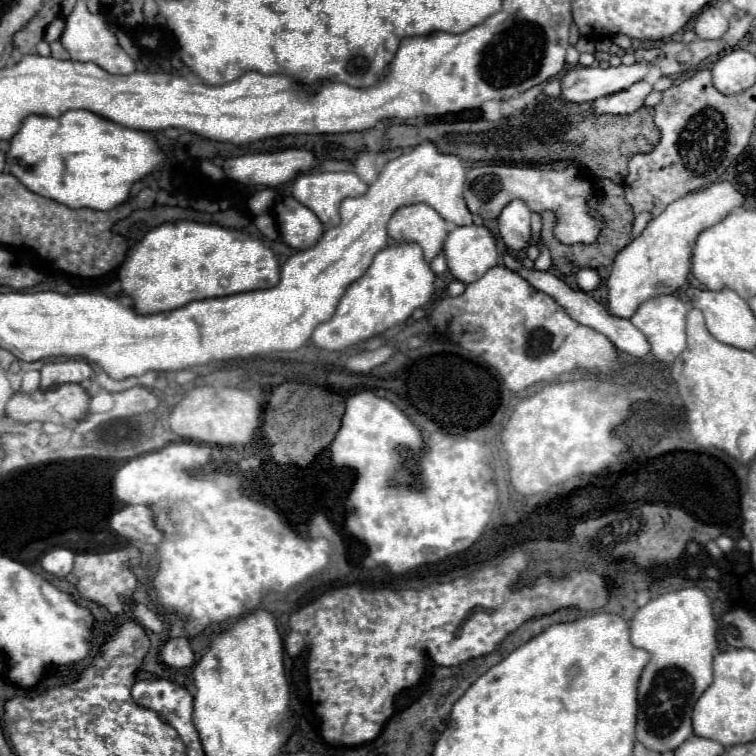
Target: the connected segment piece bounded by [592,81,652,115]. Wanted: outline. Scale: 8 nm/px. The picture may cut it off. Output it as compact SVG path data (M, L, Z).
M638 81L632 87L618 91L614 95L606 95L602 99L596 99L592 103L592 115L604 115L604 113L618 113L628 115L642 107L646 95L652 91L652 85L648 81Z

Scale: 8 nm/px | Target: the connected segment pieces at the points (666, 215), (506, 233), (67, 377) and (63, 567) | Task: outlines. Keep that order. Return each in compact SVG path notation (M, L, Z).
M714 183L708 189L688 193L682 199L670 203L654 221L646 225L640 237L632 239L614 259L612 271L606 279L608 301L606 307L610 315L630 319L634 311L646 299L654 299L654 295L674 295L690 273L690 255L694 249L696 237L714 223L722 221L732 209L742 207L744 195L732 187L732 183Z
M510 201L498 217L499 237L512 253L530 245L530 209L524 201Z
M82 359L48 361L44 363L40 373L42 373L42 379L40 379L42 389L62 385L62 383L82 383L86 379L92 379L94 375L90 361L82 361Z
M52 549L42 557L40 565L46 573L54 577L66 577L72 571L74 555L68 549Z

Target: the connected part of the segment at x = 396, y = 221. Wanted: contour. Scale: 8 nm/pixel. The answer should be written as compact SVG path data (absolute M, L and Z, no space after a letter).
M408 205L394 213L388 223L388 235L394 243L416 243L430 263L444 245L448 233L446 221L428 205Z

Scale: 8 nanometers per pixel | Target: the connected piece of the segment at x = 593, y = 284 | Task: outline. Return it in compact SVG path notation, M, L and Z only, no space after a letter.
M584 267L584 269L576 271L576 281L578 281L578 287L582 291L592 291L592 289L596 289L600 285L600 275L598 275L596 269Z

